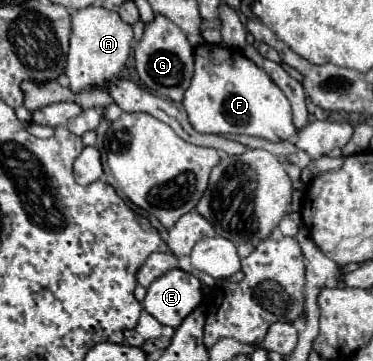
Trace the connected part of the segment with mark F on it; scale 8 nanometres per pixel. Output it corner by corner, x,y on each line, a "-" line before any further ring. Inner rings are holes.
203,42
195,48
195,74
183,106
191,126
201,134
249,134
271,142
289,140
295,134
291,104
283,90
241,50
221,44

